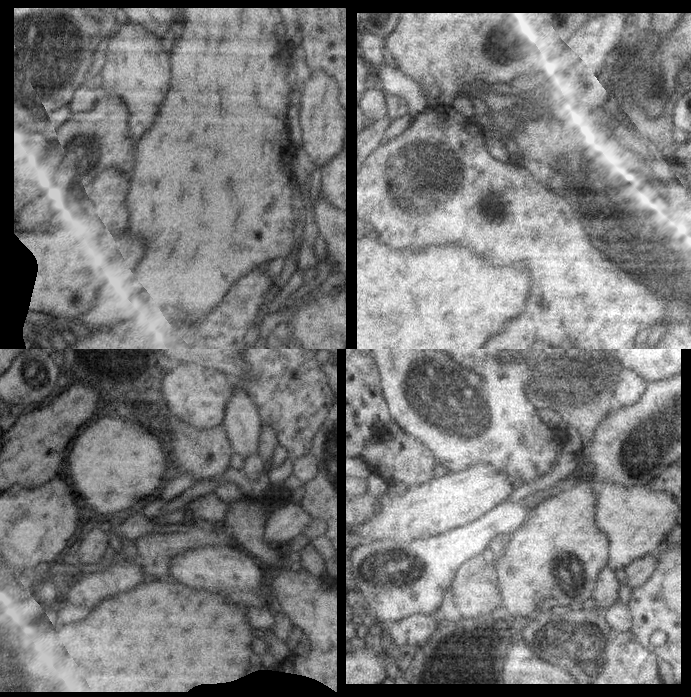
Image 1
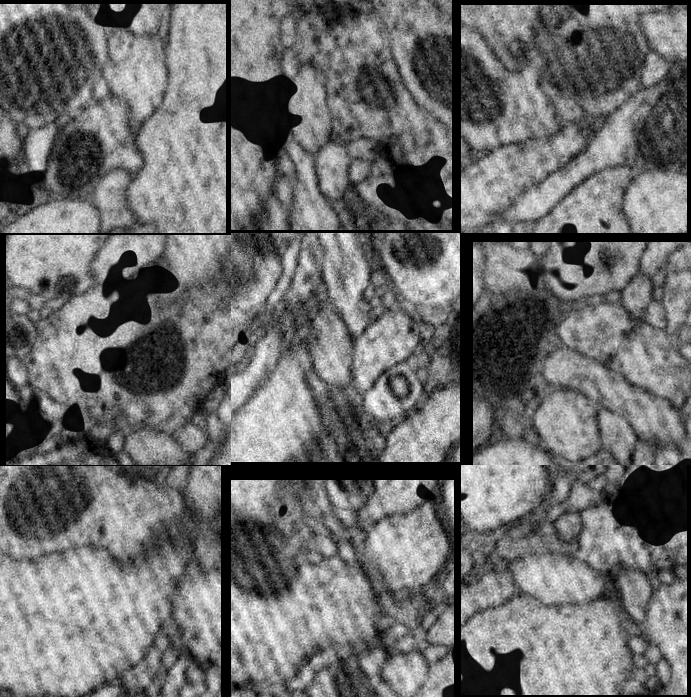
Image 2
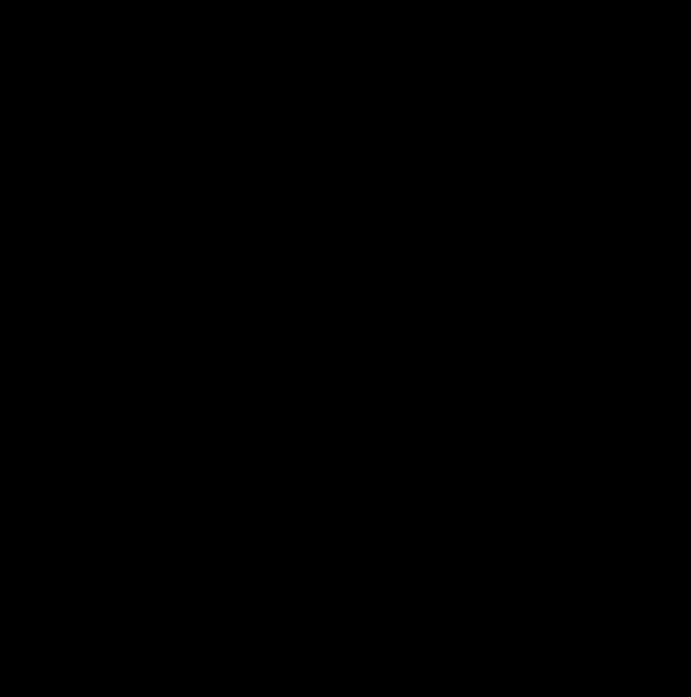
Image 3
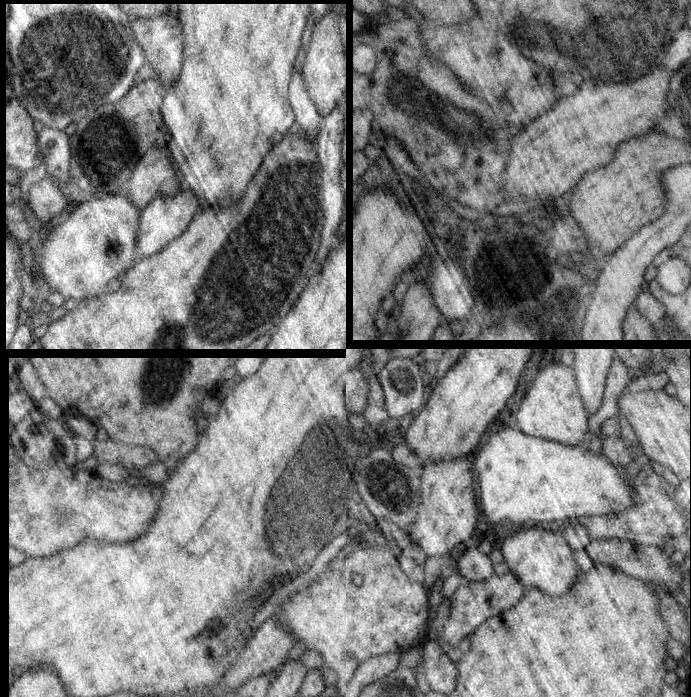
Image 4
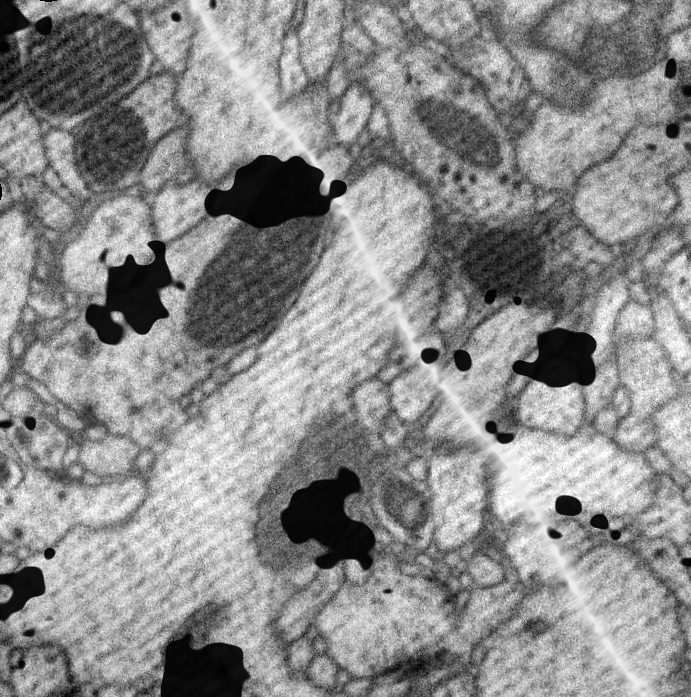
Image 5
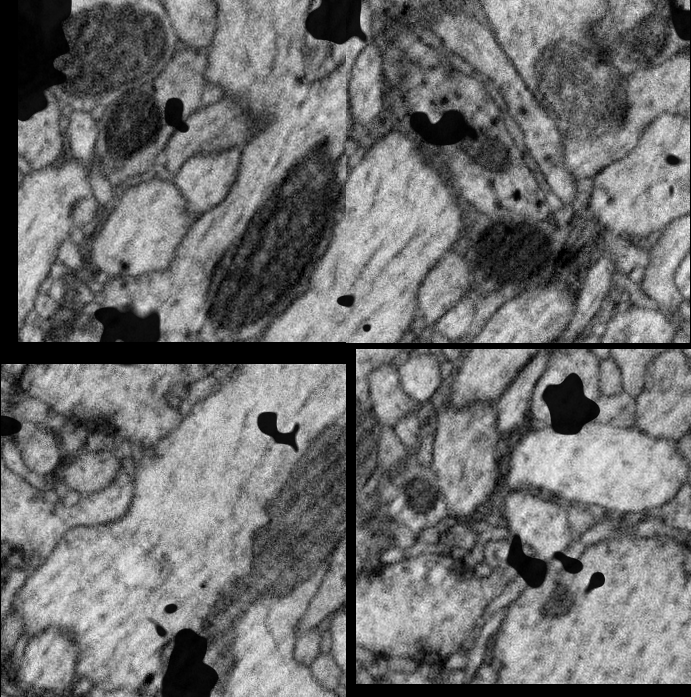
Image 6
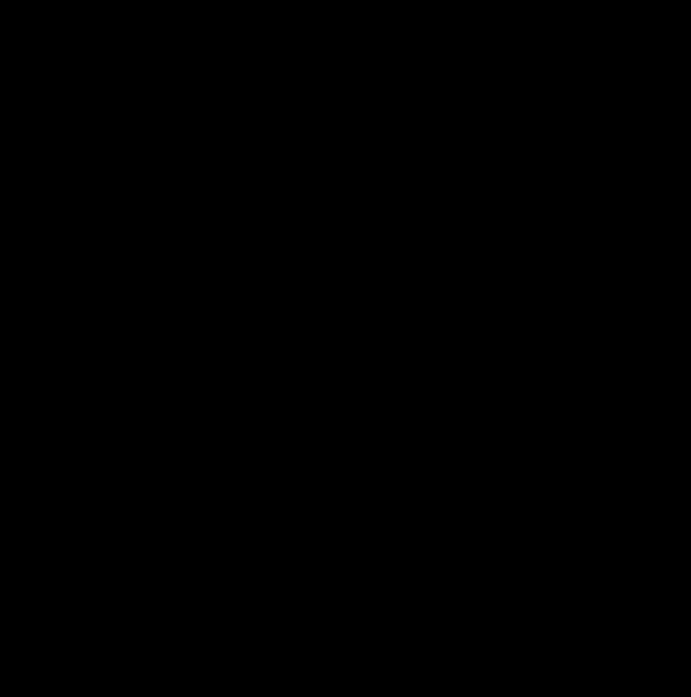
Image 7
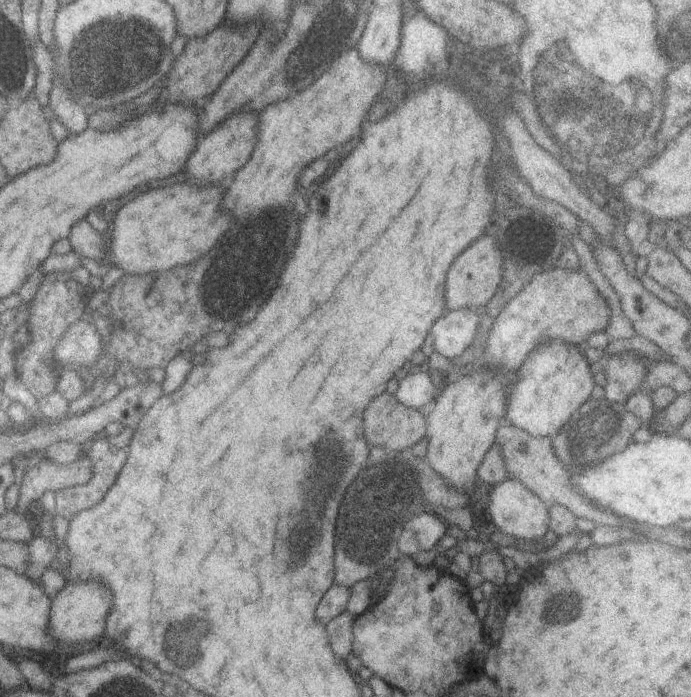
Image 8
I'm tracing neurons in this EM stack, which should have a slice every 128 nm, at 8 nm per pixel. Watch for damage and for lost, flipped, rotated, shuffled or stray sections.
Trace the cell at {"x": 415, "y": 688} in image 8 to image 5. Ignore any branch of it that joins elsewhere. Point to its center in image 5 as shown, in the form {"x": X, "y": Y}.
{"x": 395, "y": 623}

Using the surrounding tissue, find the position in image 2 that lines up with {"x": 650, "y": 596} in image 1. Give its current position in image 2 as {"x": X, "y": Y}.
{"x": 683, "y": 286}

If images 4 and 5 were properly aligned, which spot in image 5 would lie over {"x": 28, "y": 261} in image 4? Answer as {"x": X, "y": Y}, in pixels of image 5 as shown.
{"x": 27, "y": 264}

